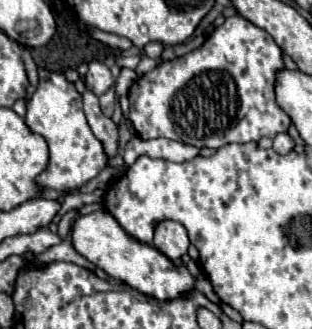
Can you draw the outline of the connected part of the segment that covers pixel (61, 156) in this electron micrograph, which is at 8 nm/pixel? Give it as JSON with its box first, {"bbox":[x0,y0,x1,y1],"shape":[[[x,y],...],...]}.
{"bbox":[25,69,107,191],"shape":[[[39,69],[39,87],[27,105],[25,121],[29,129],[43,135],[49,145],[49,167],[37,177],[41,187],[55,191],[77,191],[107,167],[105,149],[87,125],[81,95],[61,73]]]}

